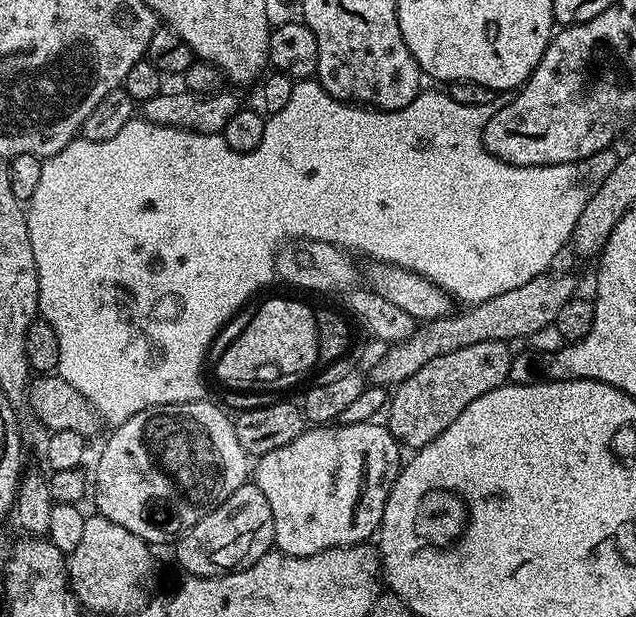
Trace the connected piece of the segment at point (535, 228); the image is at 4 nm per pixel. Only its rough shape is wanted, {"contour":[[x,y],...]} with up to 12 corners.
{"contour":[[336,99],[260,147],[124,123],[25,210],[57,375],[110,427],[323,241],[458,303],[549,270],[613,148]]}

